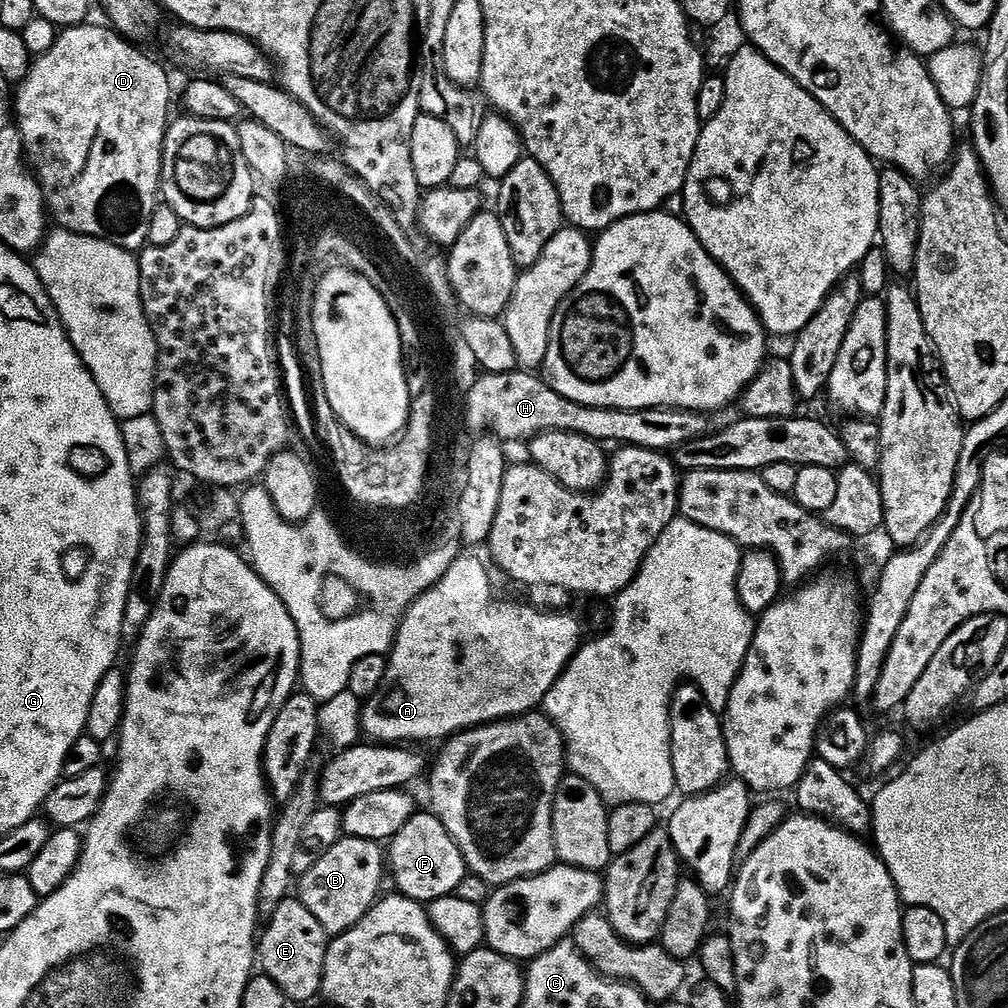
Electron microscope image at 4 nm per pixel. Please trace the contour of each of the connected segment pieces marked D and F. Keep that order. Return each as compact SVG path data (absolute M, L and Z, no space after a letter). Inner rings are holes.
M93 22L77 24L74 28L65 28L57 35L54 46L46 54L35 57L26 78L19 81L14 92L14 119L20 129L20 139L24 145L24 155L31 171L40 182L44 191L44 202L51 219L56 220L61 229L66 232L76 232L79 236L96 236L100 240L110 242L119 248L136 254L148 244L150 234L150 218L158 207L162 196L160 172L164 168L164 135L168 133L170 115L168 116L168 102L172 98L172 84L164 73L160 64L155 64L150 57L131 40L123 38L111 27L99 28Z
M420 810L412 816L396 836L390 840L390 846L386 852L390 861L390 876L396 879L399 895L408 896L411 900L431 902L443 896L453 895L466 875L464 855L460 853L460 847L450 838L446 826L431 811Z

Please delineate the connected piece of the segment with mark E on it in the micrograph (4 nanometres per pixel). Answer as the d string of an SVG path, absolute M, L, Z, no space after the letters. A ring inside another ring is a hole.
M289 898L277 906L258 936L258 968L269 976L289 1001L312 1000L321 995L324 986L324 963L330 937L322 930L322 922L306 910L298 898Z

